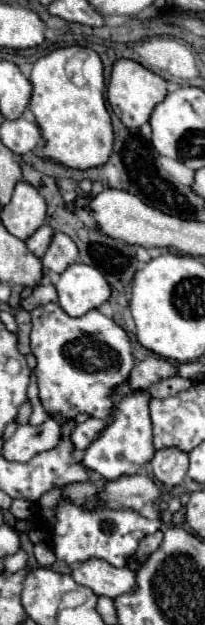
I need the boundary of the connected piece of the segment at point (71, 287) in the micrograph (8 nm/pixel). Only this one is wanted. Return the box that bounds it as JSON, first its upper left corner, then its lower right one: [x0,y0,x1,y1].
[55,263,111,317]

